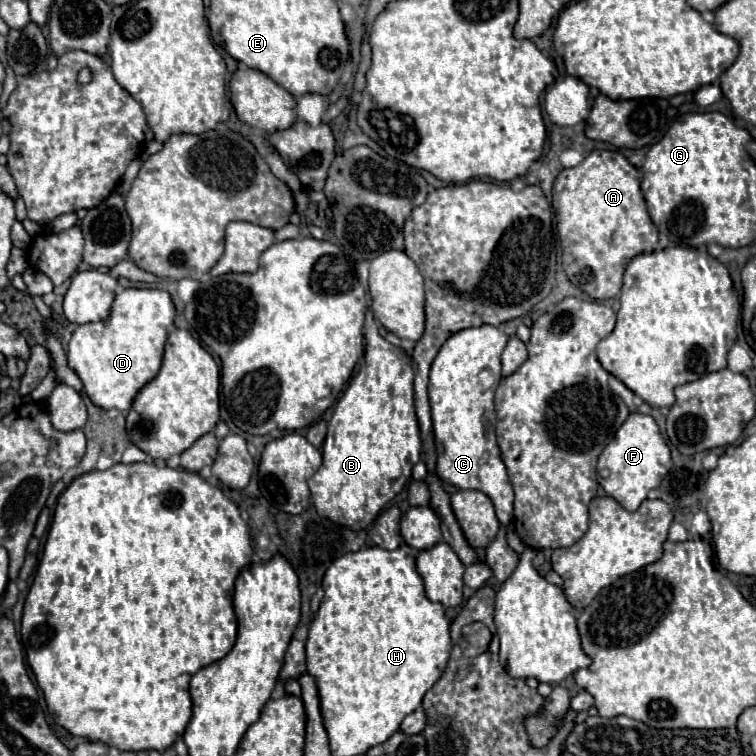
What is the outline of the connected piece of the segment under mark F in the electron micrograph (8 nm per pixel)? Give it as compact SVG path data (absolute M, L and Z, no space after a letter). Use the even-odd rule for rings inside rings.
M632 412L598 458L598 482L606 490L606 494L620 502L626 510L636 510L642 500L646 500L648 492L660 486L670 468L670 448L666 446L654 418L648 414Z

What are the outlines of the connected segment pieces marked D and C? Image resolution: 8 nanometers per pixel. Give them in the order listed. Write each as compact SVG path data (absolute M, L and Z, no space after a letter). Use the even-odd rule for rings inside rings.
M124 288L116 294L106 320L82 324L68 344L68 366L82 380L82 392L104 410L130 410L138 392L152 382L162 366L168 328L176 316L172 298L160 288Z
M488 324L456 332L444 342L434 358L428 384L434 442L438 452L436 474L456 488L484 492L494 502L496 516L504 527L512 522L514 492L496 444L494 390L502 378L500 354L506 342L508 336L500 328Z

